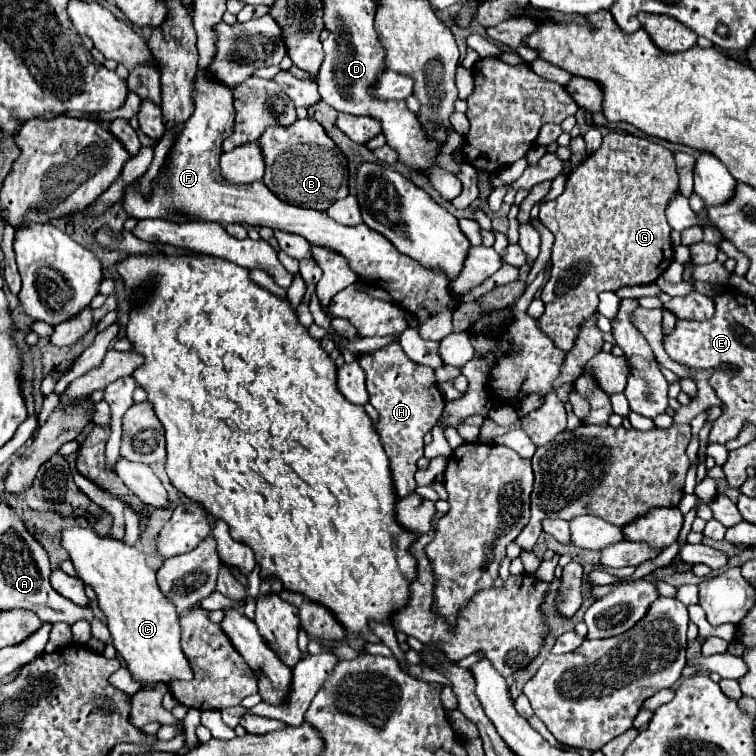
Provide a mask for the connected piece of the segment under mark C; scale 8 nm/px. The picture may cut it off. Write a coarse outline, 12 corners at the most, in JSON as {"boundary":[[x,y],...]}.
{"boundary":[[91,528],[63,548],[141,688],[193,678],[145,554]]}

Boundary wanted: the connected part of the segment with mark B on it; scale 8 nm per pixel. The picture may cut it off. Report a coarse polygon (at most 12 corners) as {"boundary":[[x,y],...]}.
{"boundary":[[313,118],[259,138],[263,180],[325,212],[349,194],[347,158]]}

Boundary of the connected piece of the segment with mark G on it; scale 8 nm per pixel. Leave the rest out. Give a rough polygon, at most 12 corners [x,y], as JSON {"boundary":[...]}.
{"boundary":[[611,132],[539,206],[537,322],[572,348],[603,290],[673,262],[673,152]]}

